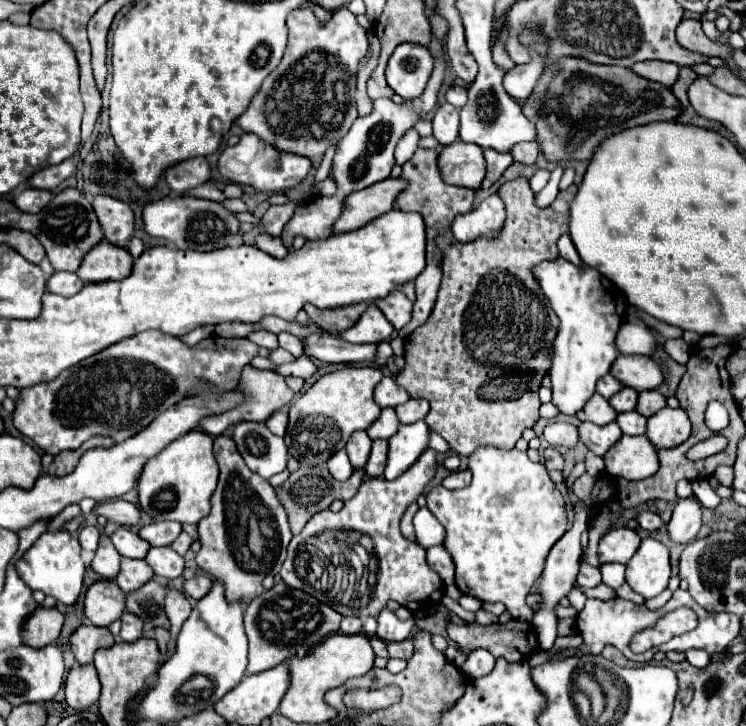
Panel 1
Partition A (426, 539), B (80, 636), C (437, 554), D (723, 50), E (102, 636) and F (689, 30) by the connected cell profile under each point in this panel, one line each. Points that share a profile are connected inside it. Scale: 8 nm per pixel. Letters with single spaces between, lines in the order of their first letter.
A
B E
C
D F

